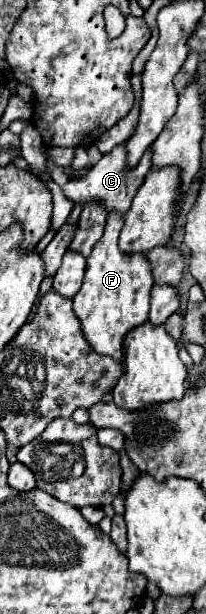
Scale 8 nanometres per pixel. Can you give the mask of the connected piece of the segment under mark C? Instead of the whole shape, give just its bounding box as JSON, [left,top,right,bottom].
[63,143,153,213]

